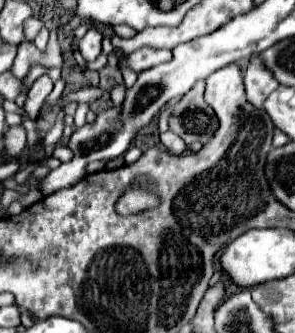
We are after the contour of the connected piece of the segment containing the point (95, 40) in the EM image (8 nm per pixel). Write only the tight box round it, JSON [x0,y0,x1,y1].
[79,27,103,61]

